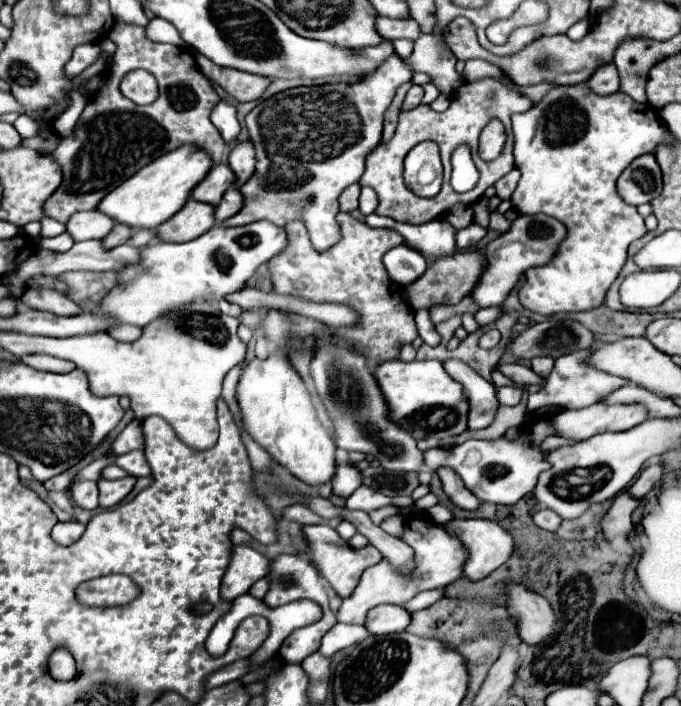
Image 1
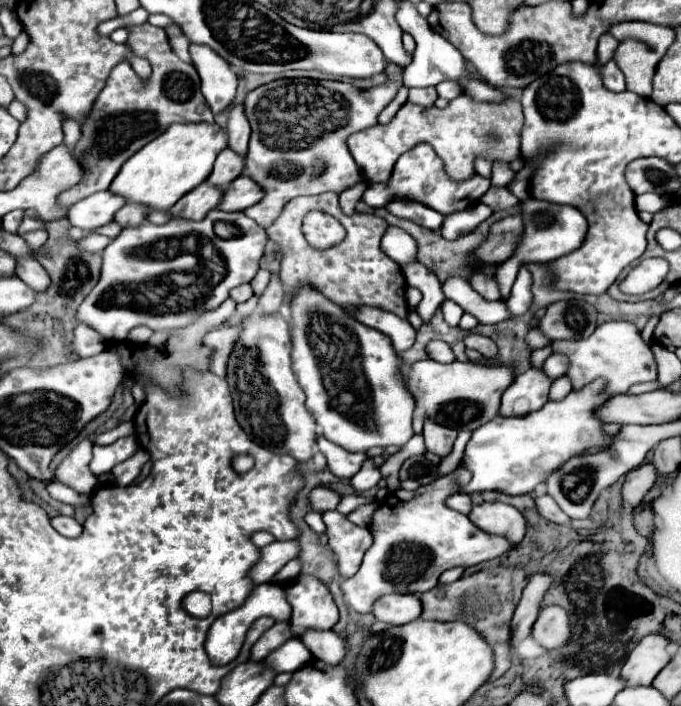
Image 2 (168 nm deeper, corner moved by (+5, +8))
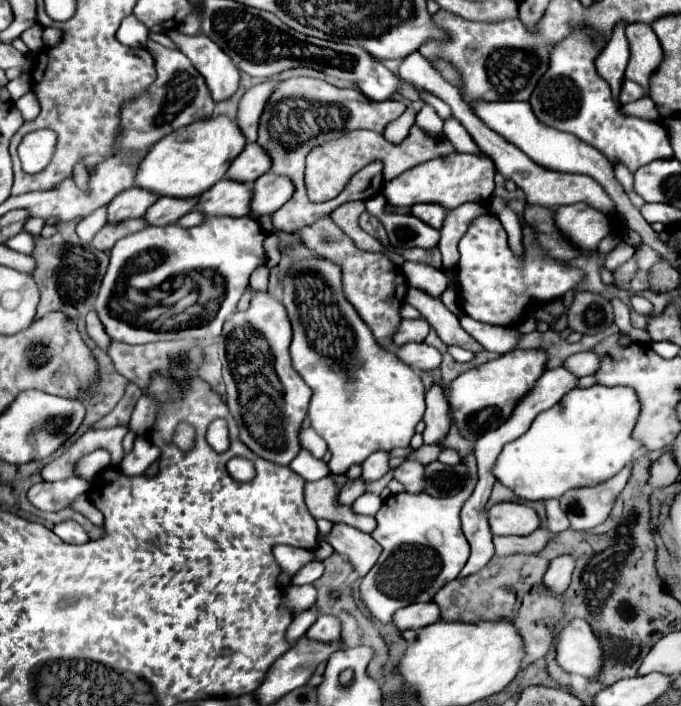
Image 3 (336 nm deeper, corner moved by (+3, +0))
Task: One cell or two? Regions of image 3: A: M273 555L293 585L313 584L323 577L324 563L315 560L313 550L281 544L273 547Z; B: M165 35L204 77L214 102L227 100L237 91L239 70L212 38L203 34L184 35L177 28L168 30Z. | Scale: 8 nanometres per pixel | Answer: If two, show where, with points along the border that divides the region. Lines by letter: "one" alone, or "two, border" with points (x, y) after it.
A: two, border (315, 560), (308, 562), (289, 578)
B: one

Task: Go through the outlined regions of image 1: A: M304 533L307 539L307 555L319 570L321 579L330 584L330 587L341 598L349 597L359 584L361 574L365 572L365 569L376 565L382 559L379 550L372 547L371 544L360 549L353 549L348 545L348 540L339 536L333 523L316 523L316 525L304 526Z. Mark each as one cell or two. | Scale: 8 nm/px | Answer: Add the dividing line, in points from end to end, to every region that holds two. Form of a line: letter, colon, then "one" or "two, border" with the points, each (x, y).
A: one

